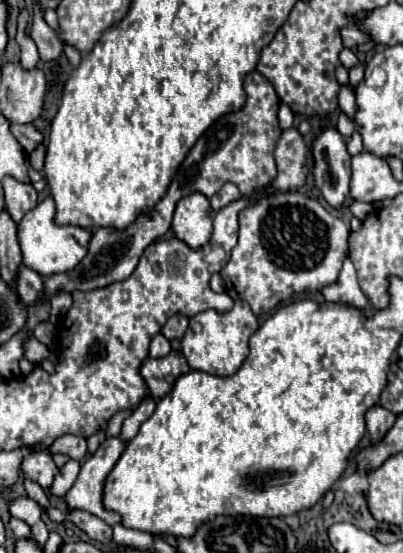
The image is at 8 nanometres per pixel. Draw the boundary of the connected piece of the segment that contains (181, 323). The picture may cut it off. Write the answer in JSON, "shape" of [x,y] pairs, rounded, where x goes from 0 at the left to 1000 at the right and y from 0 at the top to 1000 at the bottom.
{"shape":[[[432,568],[427,575],[417,575],[412,590],[402,593],[402,604],[412,604],[412,611],[417,611],[417,615],[452,611],[452,608],[457,608],[457,600],[467,597],[467,582],[471,582],[471,575],[467,575],[467,571]]]}

